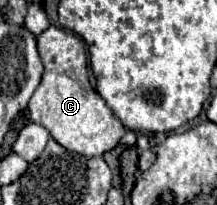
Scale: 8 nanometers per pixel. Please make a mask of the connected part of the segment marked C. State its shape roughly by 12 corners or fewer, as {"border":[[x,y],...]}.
{"border":[[36,37],[44,75],[30,121],[82,157],[112,151],[126,127],[90,87],[82,41]]}

